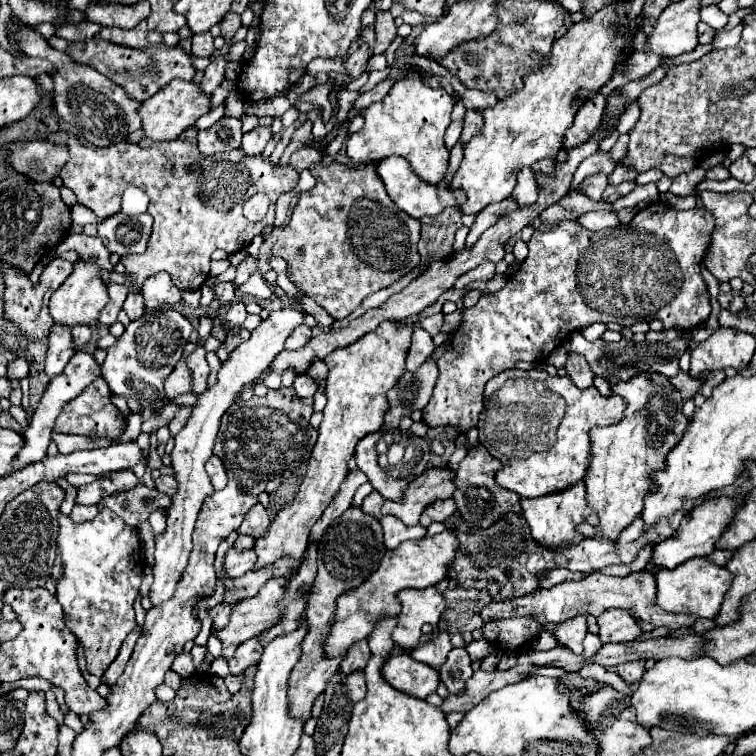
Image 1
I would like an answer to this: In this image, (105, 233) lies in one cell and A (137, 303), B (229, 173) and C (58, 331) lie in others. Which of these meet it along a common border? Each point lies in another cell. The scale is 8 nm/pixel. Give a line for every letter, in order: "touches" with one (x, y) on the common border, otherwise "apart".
A: apart
B: touches (148, 240)
C: apart

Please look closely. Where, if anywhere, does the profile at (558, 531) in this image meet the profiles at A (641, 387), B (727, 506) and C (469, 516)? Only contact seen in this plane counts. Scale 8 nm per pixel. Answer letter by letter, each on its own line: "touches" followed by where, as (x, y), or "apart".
A: touches (587, 494)
B: apart
C: touches (520, 506)

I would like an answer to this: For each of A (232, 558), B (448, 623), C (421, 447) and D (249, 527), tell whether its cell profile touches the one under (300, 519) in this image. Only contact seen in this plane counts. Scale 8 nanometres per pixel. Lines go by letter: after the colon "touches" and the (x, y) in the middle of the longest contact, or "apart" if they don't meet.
A: touches (256, 557)
B: apart
C: touches (362, 438)
D: touches (267, 528)

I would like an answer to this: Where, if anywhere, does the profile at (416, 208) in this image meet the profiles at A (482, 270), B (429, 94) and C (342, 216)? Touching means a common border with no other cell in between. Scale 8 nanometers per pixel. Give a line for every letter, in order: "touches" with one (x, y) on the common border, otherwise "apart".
A: apart
B: touches (411, 169)
C: touches (391, 198)

